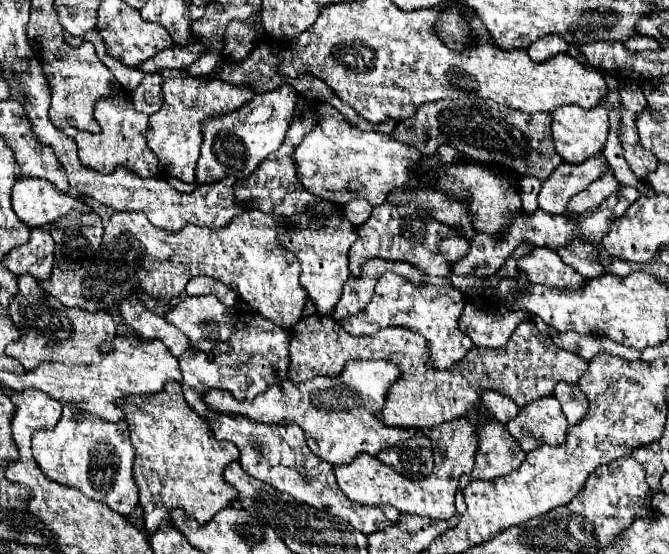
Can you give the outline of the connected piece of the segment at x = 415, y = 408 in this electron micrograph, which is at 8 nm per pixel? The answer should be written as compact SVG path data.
M312 314L312 316L304 316L294 328L292 328L292 338L290 338L290 366L288 366L288 378L290 380L306 380L306 378L314 378L318 374L326 374L326 376L340 376L342 366L346 366L346 362L350 360L392 360L398 368L400 368L400 378L390 386L390 390L386 392L386 402L384 408L376 414L376 418L380 418L384 424L388 426L398 426L398 428L422 428L422 430L430 430L434 426L440 426L444 422L450 422L452 418L462 418L470 408L478 408L478 390L482 388L492 388L498 390L506 396L510 396L518 406L526 406L538 398L544 398L548 394L552 394L556 382L566 380L576 384L578 378L582 378L588 370L588 362L572 352L560 350L552 338L546 334L542 334L536 324L530 322L522 322L512 338L508 340L508 344L504 348L482 348L482 346L474 346L468 350L468 354L456 362L450 370L434 370L430 368L428 344L425 338L419 334L410 334L410 330L404 328L384 328L374 336L350 336L346 334L346 330L332 318L332 316L320 316L320 314Z

